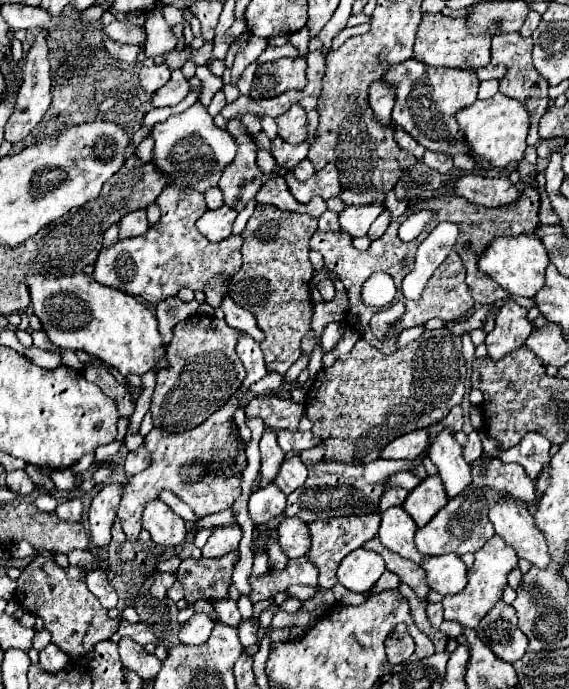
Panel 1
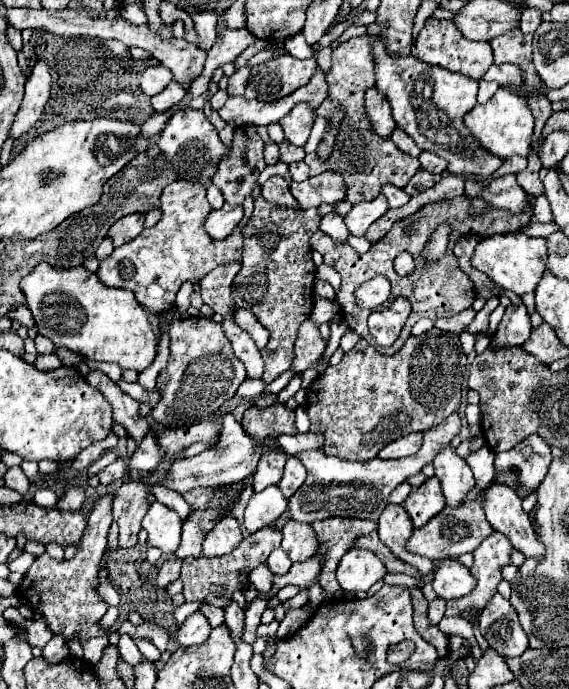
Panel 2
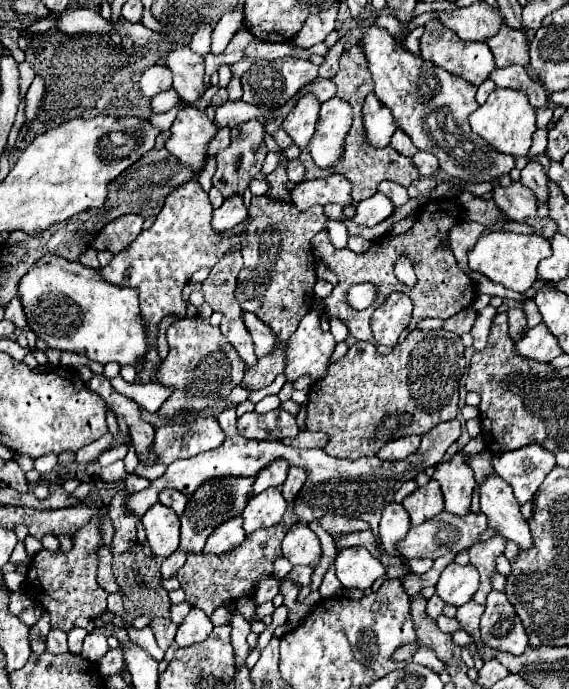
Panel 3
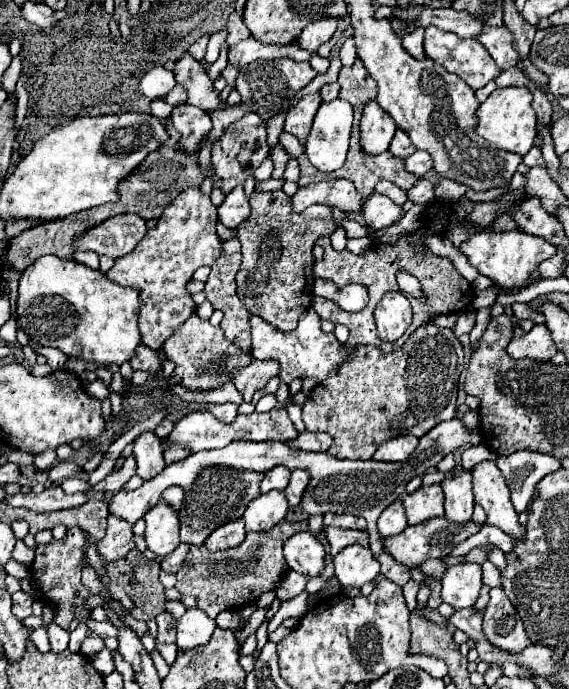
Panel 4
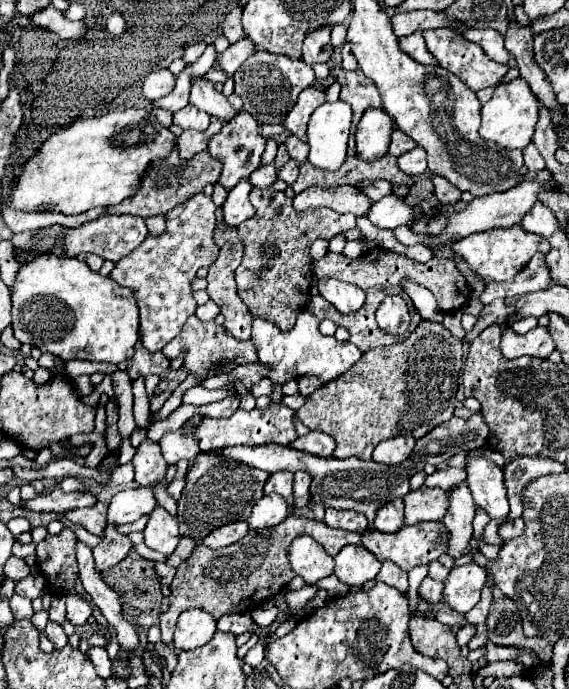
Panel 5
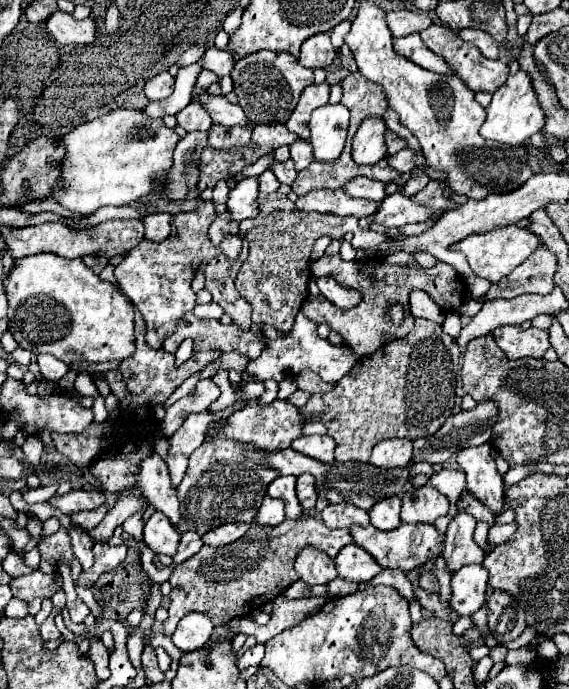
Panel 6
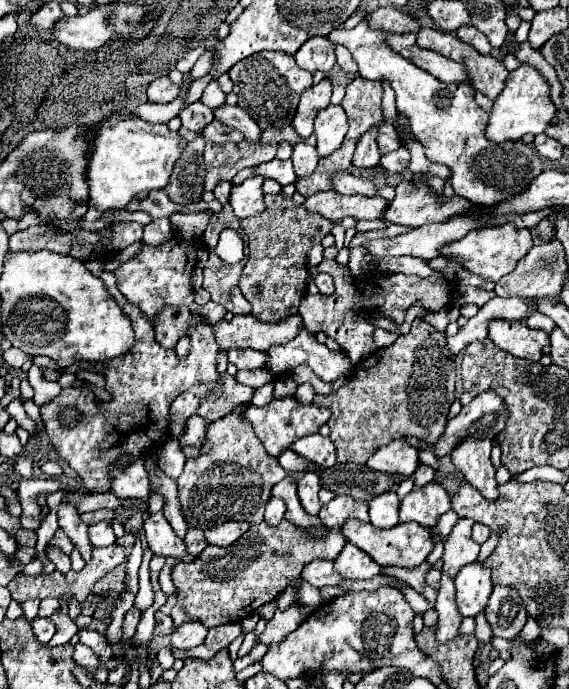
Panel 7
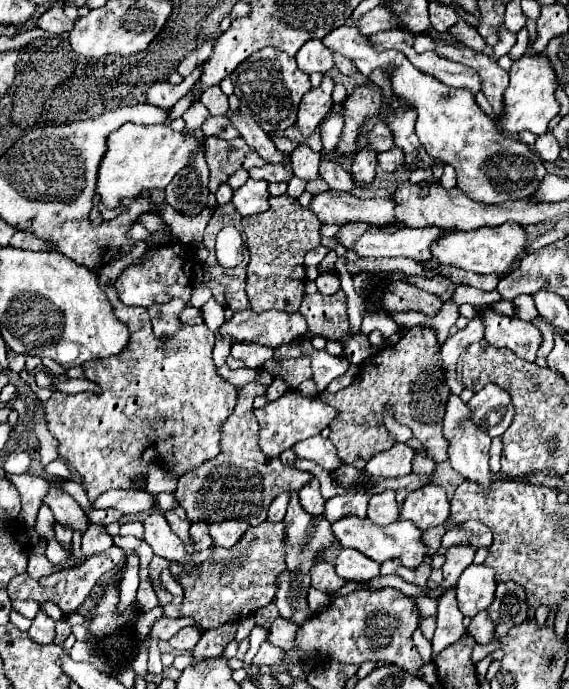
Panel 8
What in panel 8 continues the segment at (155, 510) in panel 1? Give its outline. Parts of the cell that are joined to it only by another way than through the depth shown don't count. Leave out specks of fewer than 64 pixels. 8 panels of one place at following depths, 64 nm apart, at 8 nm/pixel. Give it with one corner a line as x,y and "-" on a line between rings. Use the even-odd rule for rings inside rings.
154,512
144,520
144,540
150,544
156,556
162,556
166,560
199,564
212,554
212,547
196,554
188,554
184,542
172,532
170,524
160,512

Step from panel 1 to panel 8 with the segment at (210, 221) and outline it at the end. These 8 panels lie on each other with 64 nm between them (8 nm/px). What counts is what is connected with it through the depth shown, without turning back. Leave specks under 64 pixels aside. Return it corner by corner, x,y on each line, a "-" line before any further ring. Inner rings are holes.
248,178
248,182
244,186
234,190
232,204
236,206
240,216
252,216
252,214
260,214
260,212
268,210
270,194
268,194
266,186
268,186
268,182
264,182
264,180

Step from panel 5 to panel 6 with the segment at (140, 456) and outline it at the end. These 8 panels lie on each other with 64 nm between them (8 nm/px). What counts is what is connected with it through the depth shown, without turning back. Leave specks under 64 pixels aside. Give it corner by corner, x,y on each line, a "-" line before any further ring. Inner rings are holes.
150,450
146,458
140,462
140,470
136,472
136,484
138,490
148,496
148,502
164,512
174,526
178,526
180,514
178,514
178,498
176,492
170,484
170,474
168,466
162,460
160,454

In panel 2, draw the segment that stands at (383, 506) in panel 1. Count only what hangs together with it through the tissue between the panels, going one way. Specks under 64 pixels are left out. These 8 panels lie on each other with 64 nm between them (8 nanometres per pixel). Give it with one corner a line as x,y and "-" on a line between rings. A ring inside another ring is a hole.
404,482
404,484
400,484
400,486
396,486
396,490
392,490
392,494
388,496
388,504
402,504
406,498
408,498
408,494
410,494
410,486

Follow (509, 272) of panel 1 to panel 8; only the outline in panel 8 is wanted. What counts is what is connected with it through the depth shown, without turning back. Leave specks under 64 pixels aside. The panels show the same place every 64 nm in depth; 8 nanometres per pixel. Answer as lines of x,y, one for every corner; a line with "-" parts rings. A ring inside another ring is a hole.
506,222
496,228
478,228
470,232
446,234
432,246
432,256
450,266
458,266
462,270
470,270
476,274
506,274
514,260
526,250
526,232
516,222

